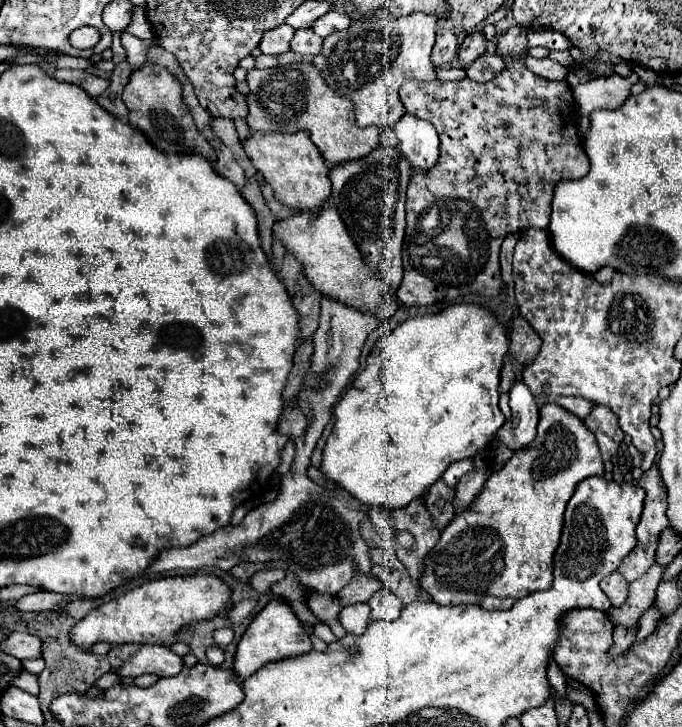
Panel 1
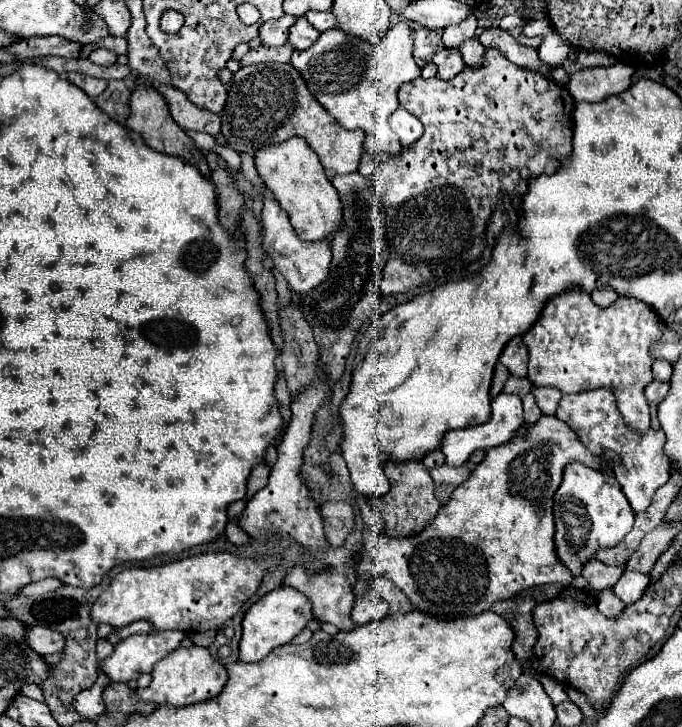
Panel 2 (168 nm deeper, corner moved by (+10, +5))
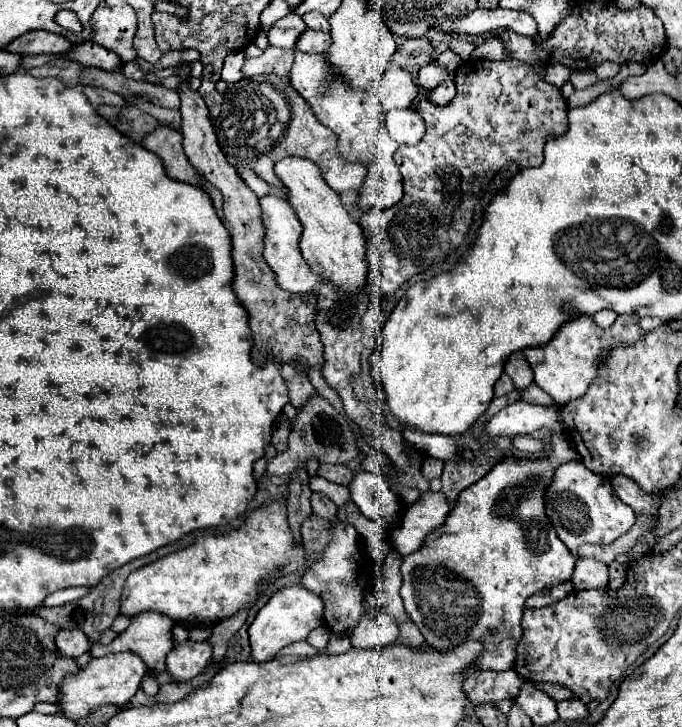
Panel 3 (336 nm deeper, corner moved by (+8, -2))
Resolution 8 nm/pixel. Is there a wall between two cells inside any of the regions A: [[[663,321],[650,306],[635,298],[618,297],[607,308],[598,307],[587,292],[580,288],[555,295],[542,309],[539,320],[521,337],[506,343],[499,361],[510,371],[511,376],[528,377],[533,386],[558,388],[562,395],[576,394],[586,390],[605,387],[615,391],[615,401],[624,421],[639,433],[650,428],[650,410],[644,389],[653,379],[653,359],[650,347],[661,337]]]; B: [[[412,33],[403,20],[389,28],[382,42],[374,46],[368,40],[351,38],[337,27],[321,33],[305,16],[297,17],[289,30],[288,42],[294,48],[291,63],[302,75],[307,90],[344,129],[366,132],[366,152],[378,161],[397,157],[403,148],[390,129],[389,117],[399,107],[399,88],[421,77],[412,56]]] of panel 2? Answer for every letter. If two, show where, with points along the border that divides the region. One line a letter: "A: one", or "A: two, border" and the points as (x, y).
A: two, border (521, 337), (528, 353), (527, 376)
B: two, border (321, 33), (316, 41), (305, 49), (294, 49)

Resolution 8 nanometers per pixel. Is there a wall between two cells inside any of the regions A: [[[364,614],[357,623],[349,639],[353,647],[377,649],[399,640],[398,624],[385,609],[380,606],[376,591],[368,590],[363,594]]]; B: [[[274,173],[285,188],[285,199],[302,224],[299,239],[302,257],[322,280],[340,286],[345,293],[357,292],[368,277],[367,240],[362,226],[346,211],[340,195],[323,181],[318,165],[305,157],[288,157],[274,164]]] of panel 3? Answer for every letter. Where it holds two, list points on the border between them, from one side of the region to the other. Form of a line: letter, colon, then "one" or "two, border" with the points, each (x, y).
A: one
B: one

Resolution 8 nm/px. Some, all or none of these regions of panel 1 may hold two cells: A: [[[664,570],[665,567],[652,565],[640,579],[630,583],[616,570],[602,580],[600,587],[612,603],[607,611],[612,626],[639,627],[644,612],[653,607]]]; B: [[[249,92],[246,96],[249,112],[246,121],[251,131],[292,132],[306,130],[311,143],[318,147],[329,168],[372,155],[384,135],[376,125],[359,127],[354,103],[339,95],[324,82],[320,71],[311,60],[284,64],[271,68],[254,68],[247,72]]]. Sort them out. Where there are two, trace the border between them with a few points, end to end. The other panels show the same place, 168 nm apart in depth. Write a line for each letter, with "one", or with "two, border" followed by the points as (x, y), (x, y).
A: two, border (629, 583), (627, 598), (619, 606), (611, 607)
B: one

